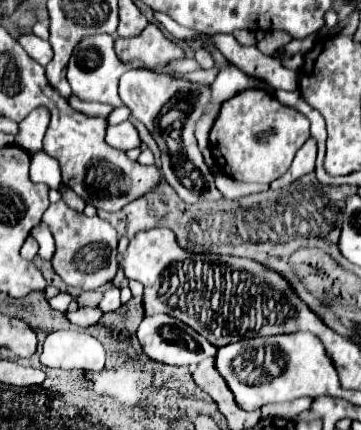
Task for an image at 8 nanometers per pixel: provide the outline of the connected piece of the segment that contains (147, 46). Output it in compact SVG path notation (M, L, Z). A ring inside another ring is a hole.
M149 23L137 37L117 37L115 51L121 61L141 59L147 67L165 67L167 61L183 57L181 47L165 39L155 23Z

